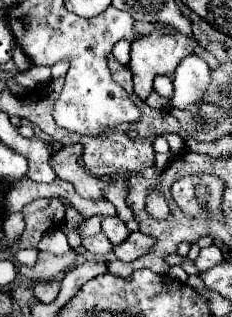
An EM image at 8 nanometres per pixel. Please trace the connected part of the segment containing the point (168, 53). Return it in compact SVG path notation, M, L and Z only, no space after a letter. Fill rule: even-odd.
M168 26L170 32L152 32L148 36L140 36L132 42L132 60L130 66L136 72L134 74L134 92L140 100L146 100L152 92L152 80L160 72L174 72L174 68L180 64L180 60L194 52L194 46L198 44L196 36L186 36L178 32L176 28Z

